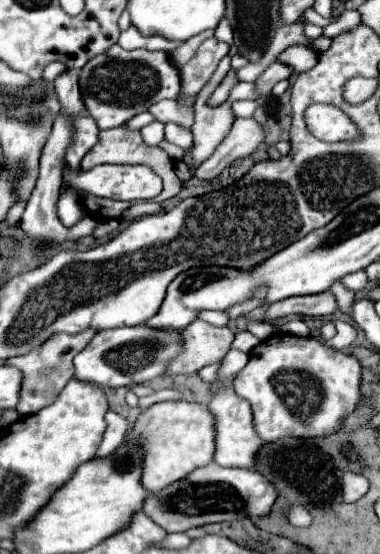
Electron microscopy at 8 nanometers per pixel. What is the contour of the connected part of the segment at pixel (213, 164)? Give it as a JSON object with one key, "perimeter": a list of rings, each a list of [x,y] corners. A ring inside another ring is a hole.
{"perimeter":[[[235,119],[231,133],[223,139],[223,143],[215,149],[215,153],[203,161],[203,165],[197,169],[197,177],[201,181],[215,179],[227,163],[233,163],[239,157],[249,157],[265,143],[265,129],[261,123],[251,119]]]}

